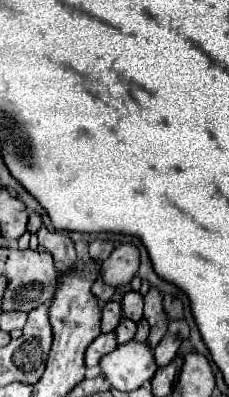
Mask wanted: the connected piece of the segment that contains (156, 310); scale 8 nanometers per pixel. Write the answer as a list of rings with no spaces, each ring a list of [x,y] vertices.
[[[151,288],[145,296],[145,312],[143,318],[149,322],[149,338],[147,344],[151,346],[151,350],[157,348],[157,344],[161,342],[161,338],[167,332],[167,316],[163,312],[163,304],[161,304],[161,294],[157,288]]]

